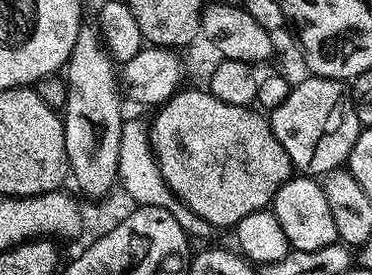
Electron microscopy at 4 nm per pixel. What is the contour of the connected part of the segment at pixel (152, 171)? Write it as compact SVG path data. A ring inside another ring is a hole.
M124 122L123 132L121 133L121 141L119 142L119 178L118 182L123 183L123 187L127 190L127 195L131 199L136 199L136 204L144 207L160 207L169 213L173 213L173 217L177 217L177 225L181 225L181 229L186 231L188 236L199 239L207 239L211 234L216 234L217 229L209 221L205 221L201 217L197 217L197 213L190 211L183 204L183 200L175 196L171 191L171 187L165 181L165 177L161 173L159 164L155 162L155 153L149 142L149 127L145 122L131 123Z

